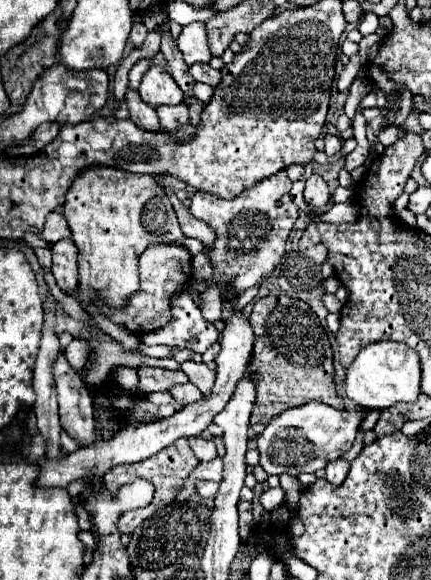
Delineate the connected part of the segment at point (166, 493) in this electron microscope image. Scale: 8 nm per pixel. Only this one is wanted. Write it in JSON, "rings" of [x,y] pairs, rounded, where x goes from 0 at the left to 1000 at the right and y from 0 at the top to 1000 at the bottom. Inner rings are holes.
{"rings":[[[413,757],[404,767],[394,767],[394,774],[376,774],[376,778],[362,781],[357,788],[343,788],[339,795],[325,795],[320,802],[274,802],[265,809],[255,809],[241,822],[237,822],[237,833],[241,840],[255,847],[255,850],[274,850],[274,843],[311,826],[339,826],[348,829],[357,840],[362,840],[362,850],[357,850],[357,864],[329,878],[316,878],[316,881],[292,881],[278,895],[278,919],[306,919],[339,891],[348,891],[353,884],[362,884],[371,874],[385,874],[404,864],[427,822],[436,822],[436,816],[459,802],[459,788],[445,781],[445,774],[436,771],[436,760],[432,757]],[[288,909],[288,912],[283,912]]]}

